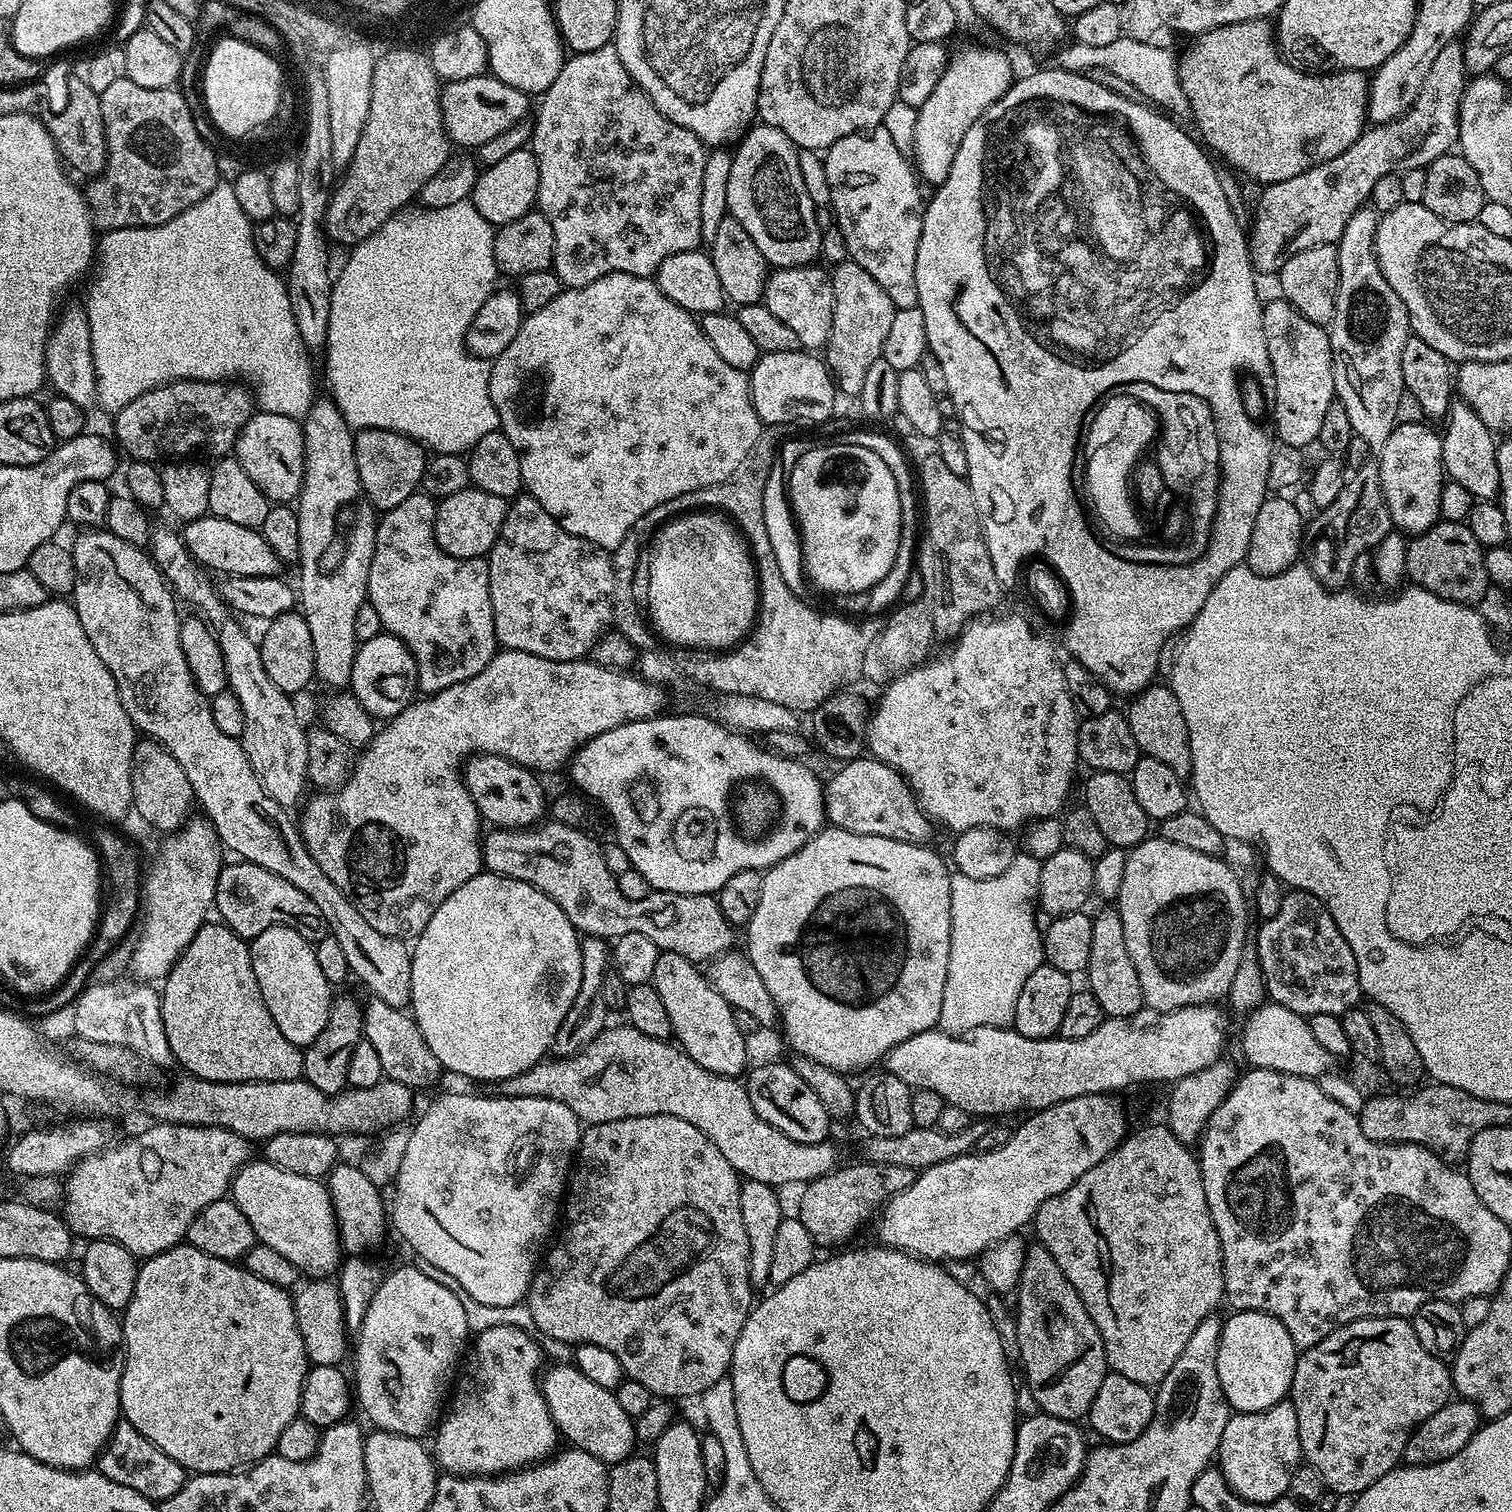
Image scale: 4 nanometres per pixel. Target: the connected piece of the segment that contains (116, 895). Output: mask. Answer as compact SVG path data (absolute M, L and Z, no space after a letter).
M100 826L96 832L96 840L94 839L94 847L98 853L98 859L102 865L103 875L106 877L106 903L103 905L102 911L98 917L98 923L95 933L92 938L91 944L88 945L83 956L76 961L76 964L68 971L68 976L57 988L52 989L43 997L44 1008L48 1012L56 1012L59 1008L67 1009L69 1005L75 1001L76 997L88 987L90 981L93 979L92 971L107 958L112 952L112 947L127 934L128 931L133 928L138 920L138 913L142 908L142 868L140 872L140 852L123 836L120 832L115 832L115 827L112 826Z

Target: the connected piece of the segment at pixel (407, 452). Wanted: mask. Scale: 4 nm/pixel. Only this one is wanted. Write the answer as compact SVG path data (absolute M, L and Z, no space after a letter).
M362 428L355 433L356 438L356 461L358 462L358 476L362 478L362 486L366 498L372 503L372 507L381 513L389 512L394 506L399 506L410 498L421 487L426 471L426 449L417 440L409 436L403 436L390 430L381 428Z

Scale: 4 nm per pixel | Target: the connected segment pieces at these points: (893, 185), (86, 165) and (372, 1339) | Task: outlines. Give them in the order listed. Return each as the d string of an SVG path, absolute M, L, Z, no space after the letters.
M877 126L867 134L847 136L834 142L823 153L827 185L830 188L829 205L836 211L835 227L842 230L850 259L866 270L886 290L890 302L898 308L917 307L918 286L914 282L914 262L918 254L918 238L922 238L922 218L925 197L920 197L921 181L910 163L909 157L898 146L883 126Z
M68 64L50 65L44 72L42 85L44 97L38 104L38 115L56 143L60 159L73 173L85 172L88 178L99 176L108 162L99 95L86 86L83 75L76 73L75 76Z
M396 1268L389 1276L387 1273L381 1279L378 1290L374 1290L374 1298L370 1298L366 1306L366 1318L362 1318L357 1335L360 1337L354 1340L354 1396L358 1408L376 1423L373 1425L379 1431L417 1438L423 1437L423 1432L437 1423L442 1412L442 1401L449 1395L450 1381L470 1340L468 1312L464 1309L465 1301L458 1295L457 1289L437 1278L431 1271L420 1268Z

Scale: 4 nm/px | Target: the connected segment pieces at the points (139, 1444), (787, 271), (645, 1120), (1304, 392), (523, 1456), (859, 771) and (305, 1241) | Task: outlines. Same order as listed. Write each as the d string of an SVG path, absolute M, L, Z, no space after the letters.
M127 1422L117 1423L111 1438L104 1444L103 1450L97 1456L95 1471L101 1472L110 1482L118 1482L122 1486L130 1486L130 1490L138 1490L146 1499L159 1502L170 1498L170 1494L178 1494L186 1479L186 1470L170 1454L162 1454L150 1438L138 1434L134 1426Z
M815 263L778 268L769 275L762 303L775 314L794 334L798 334L801 349L820 350L830 338L830 326L834 318L834 290L832 278L827 271L816 268Z
M635 1116L634 1118L622 1118L614 1122L602 1122L594 1124L583 1129L580 1137L580 1146L576 1149L574 1157L574 1167L570 1172L570 1179L566 1185L566 1199L562 1204L562 1227L559 1229L558 1235L555 1237L554 1243L547 1249L546 1255L543 1257L542 1266L537 1267L536 1275L532 1277L532 1284L528 1287L526 1297L526 1305L528 1304L528 1312L532 1315L532 1320L536 1323L535 1331L541 1332L544 1336L549 1336L552 1340L561 1340L564 1344L575 1346L578 1344L593 1344L594 1346L603 1346L605 1350L610 1350L610 1354L614 1354L618 1358L618 1362L622 1362L624 1374L627 1379L634 1382L642 1382L642 1386L646 1386L646 1390L650 1390L653 1397L656 1398L672 1398L668 1396L693 1396L699 1397L710 1386L714 1386L714 1382L725 1379L729 1375L732 1366L732 1355L734 1354L734 1346L738 1342L738 1334L742 1334L742 1326L746 1322L748 1313L754 1307L754 1289L750 1282L750 1238L746 1238L746 1226L742 1226L742 1206L740 1205L740 1186L741 1177L730 1166L730 1162L726 1162L726 1158L722 1158L722 1150L718 1150L718 1146L714 1146L710 1142L710 1138L706 1138L706 1134L702 1134L702 1130L698 1130L698 1126L694 1126L690 1122L682 1122L682 1118L674 1118L673 1116Z
M1283 298L1272 300L1269 304L1267 301L1263 309L1266 346L1276 387L1276 397L1272 399L1270 409L1274 436L1281 444L1304 450L1307 449L1307 444L1317 443L1326 410L1336 400L1328 328L1310 322L1289 300Z
M492 1324L482 1329L477 1336L475 1333L467 1349L466 1359L455 1377L446 1411L439 1417L435 1429L434 1459L445 1473L453 1476L495 1477L509 1470L527 1468L548 1459L557 1451L556 1425L552 1423L552 1415L540 1392L540 1348L532 1341L533 1333L529 1332L523 1332L516 1324Z
M857 758L841 763L824 784L824 814L833 828L850 830L850 834L870 834L878 838L928 842L933 821L916 803L903 776L875 758Z
M263 1158L249 1159L236 1172L230 1199L250 1218L257 1241L278 1250L305 1277L328 1278L342 1263L340 1231L327 1187L320 1180L290 1174Z

